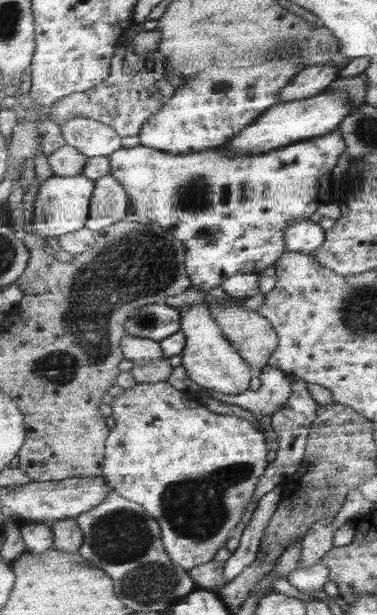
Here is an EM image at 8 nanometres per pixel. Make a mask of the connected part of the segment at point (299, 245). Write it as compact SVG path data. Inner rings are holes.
M294 219L285 230L288 251L312 253L324 242L324 228L310 219Z

